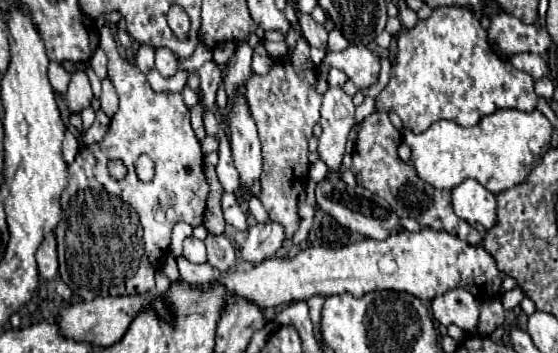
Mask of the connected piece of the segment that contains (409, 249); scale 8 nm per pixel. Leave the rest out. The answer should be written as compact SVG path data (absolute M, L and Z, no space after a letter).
M425 227L419 233L403 229L401 233L389 235L385 241L365 239L339 249L309 247L301 249L293 259L271 257L247 271L229 271L211 285L223 285L227 289L227 301L241 295L241 299L253 299L257 307L267 309L309 299L313 295L329 297L351 293L363 297L365 293L383 289L407 291L421 301L431 301L437 293L443 295L449 289L463 287L477 301L487 301L499 297L501 281L503 273L481 245L473 247L455 235Z

